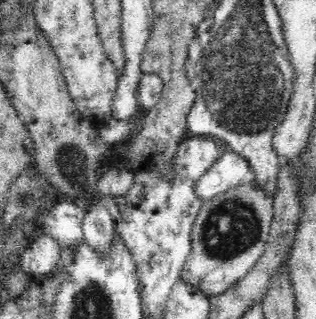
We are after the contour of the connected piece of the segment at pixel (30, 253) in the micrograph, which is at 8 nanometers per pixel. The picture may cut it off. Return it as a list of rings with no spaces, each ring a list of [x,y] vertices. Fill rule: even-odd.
[[[42,234],[31,245],[21,250],[17,264],[30,277],[47,275],[59,264],[61,250],[56,239]]]

